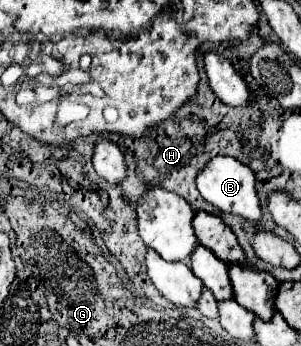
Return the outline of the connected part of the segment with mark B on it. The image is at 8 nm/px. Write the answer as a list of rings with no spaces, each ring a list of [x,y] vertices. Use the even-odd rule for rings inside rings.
[[[214,157],[200,173],[198,173],[198,191],[200,195],[212,203],[220,213],[238,215],[250,223],[258,223],[262,217],[260,197],[256,191],[256,175],[250,167],[240,163],[234,157]]]

